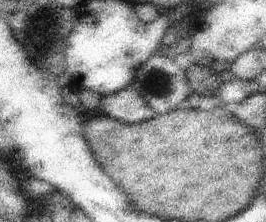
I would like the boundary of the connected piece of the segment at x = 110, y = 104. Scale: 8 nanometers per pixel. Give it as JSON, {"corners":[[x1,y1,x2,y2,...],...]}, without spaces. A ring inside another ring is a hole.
{"corners":[[127,86,125,90,103,98,99,106,99,114,121,120,125,124,139,124,151,112,147,106,149,104,145,102,145,98,133,86]]}

